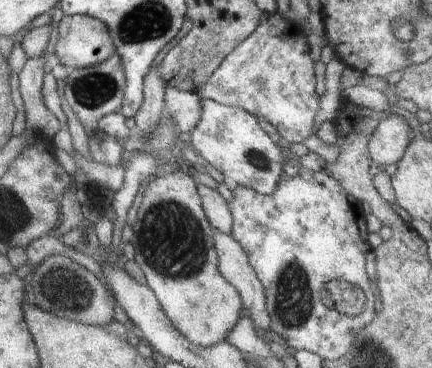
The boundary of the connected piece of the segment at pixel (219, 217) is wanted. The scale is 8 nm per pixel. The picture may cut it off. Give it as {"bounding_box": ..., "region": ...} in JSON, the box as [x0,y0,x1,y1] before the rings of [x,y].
{"bounding_box":[196,185,232,235],"region":[[[196,185],[205,216],[214,230],[229,235],[232,229],[231,211],[228,202],[217,189],[206,185]]]}

